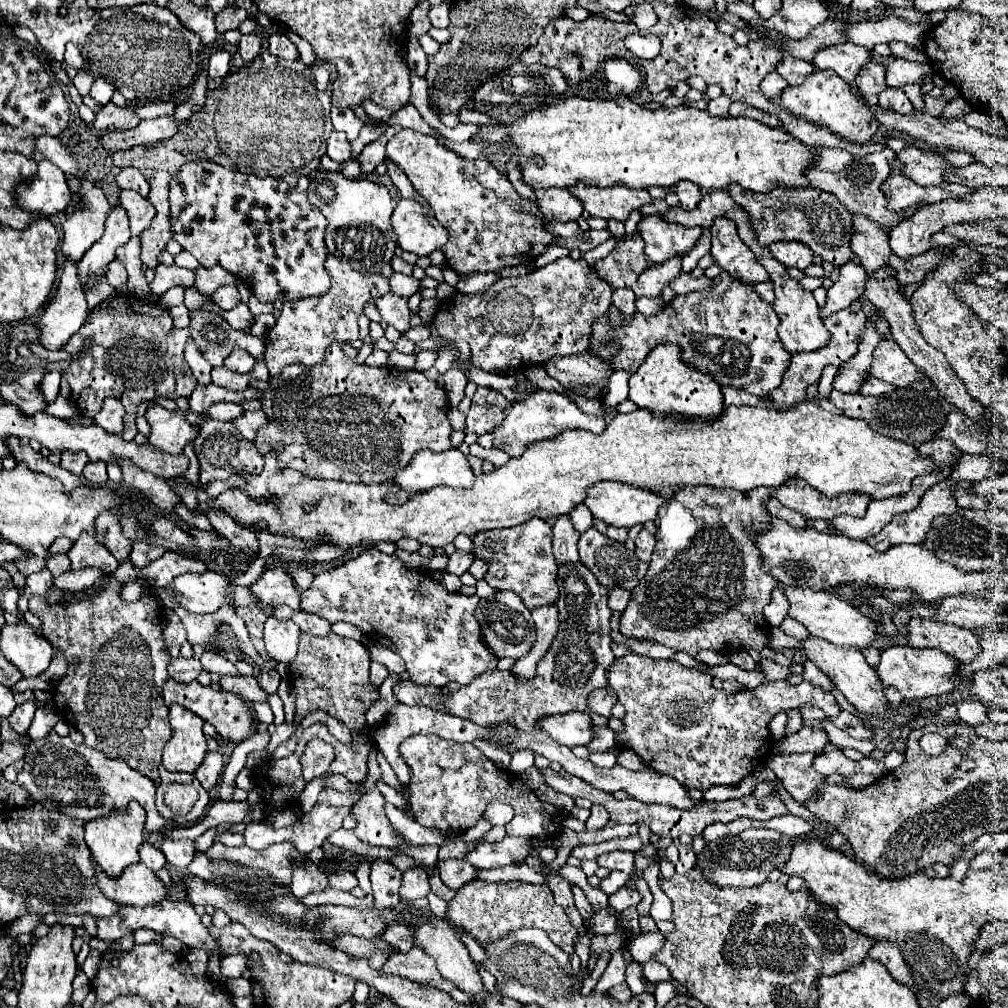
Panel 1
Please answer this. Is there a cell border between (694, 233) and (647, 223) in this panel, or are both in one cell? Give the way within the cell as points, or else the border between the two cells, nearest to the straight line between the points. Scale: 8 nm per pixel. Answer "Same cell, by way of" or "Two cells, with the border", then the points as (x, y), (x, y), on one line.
Same cell, by way of (682, 242), (678, 236)

